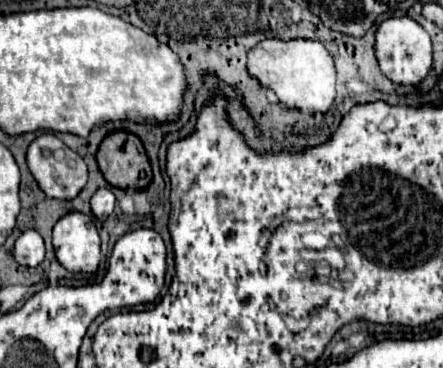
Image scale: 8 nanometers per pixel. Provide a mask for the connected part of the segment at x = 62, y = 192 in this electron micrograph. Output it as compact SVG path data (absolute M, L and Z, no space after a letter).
M43 133L37 139L33 139L27 151L27 165L29 165L31 175L37 179L39 187L49 197L55 197L55 199L73 199L87 183L85 161L73 149L65 147L65 143L53 133Z

